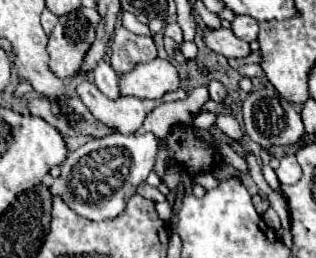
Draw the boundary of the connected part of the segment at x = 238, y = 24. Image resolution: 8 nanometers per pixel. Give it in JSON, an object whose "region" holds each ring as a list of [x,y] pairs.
{"region":[[[236,16],[232,22],[232,32],[246,42],[254,42],[258,36],[258,20],[252,16]]]}

